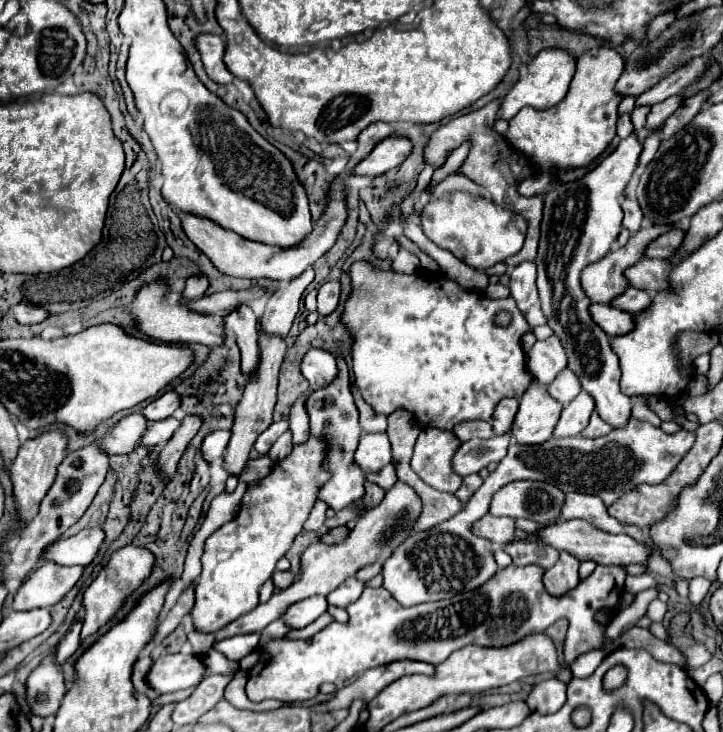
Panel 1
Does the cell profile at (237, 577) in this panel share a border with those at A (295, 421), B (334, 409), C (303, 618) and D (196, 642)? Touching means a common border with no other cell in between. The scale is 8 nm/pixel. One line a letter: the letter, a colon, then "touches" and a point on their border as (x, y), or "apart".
A: touches (303, 442)
B: touches (325, 460)
C: apart
D: touches (203, 632)

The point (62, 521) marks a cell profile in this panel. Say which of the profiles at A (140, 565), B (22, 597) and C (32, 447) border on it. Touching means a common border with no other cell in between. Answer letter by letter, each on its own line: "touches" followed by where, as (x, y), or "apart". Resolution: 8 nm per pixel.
A: apart
B: touches (30, 573)
C: touches (46, 491)

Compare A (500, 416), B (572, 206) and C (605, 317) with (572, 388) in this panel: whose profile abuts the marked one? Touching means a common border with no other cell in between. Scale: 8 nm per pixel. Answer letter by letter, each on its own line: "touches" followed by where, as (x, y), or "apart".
A: apart
B: touches (576, 377)
C: apart

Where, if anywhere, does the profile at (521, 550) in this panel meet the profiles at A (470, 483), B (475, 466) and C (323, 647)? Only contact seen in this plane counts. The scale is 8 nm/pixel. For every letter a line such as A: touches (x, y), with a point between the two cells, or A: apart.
A: apart
B: apart
C: touches (528, 565)

